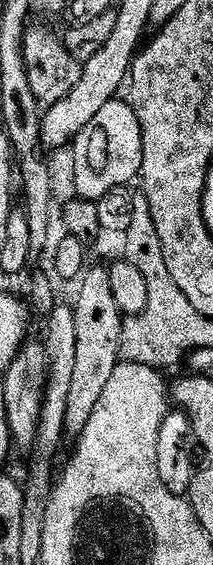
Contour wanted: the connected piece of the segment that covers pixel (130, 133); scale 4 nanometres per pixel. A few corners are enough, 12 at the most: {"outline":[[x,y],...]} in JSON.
{"outline":[[126,99],[104,103],[74,169],[83,201],[142,172],[142,123]]}

